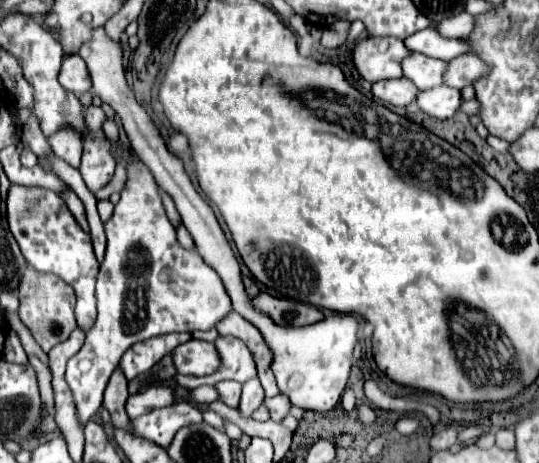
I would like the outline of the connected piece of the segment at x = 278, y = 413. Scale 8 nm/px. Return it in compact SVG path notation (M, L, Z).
M277 395L277 397L271 397L271 399L265 399L265 405L269 407L269 413L271 413L271 419L273 421L283 421L285 415L289 413L291 409L291 401L287 395Z

